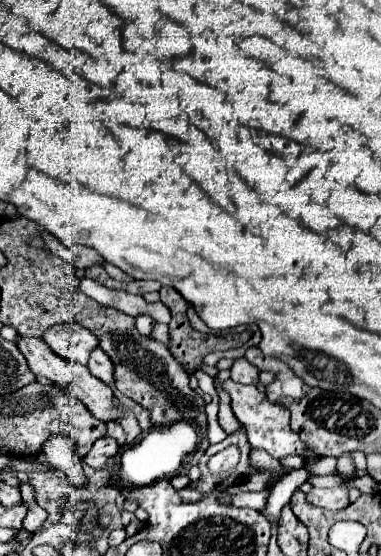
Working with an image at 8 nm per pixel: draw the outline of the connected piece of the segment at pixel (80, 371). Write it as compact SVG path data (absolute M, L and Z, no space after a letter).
M17 336L17 348L19 348L21 354L27 358L31 372L35 372L37 376L45 376L45 378L49 378L51 382L59 384L61 388L73 392L73 394L89 408L89 412L91 412L97 420L101 420L101 422L115 422L115 420L123 418L123 412L113 406L113 390L111 390L105 382L93 378L85 366L71 364L71 362L65 362L63 358L57 358L57 354L53 354L53 352L49 350L49 346L47 346L41 338Z

